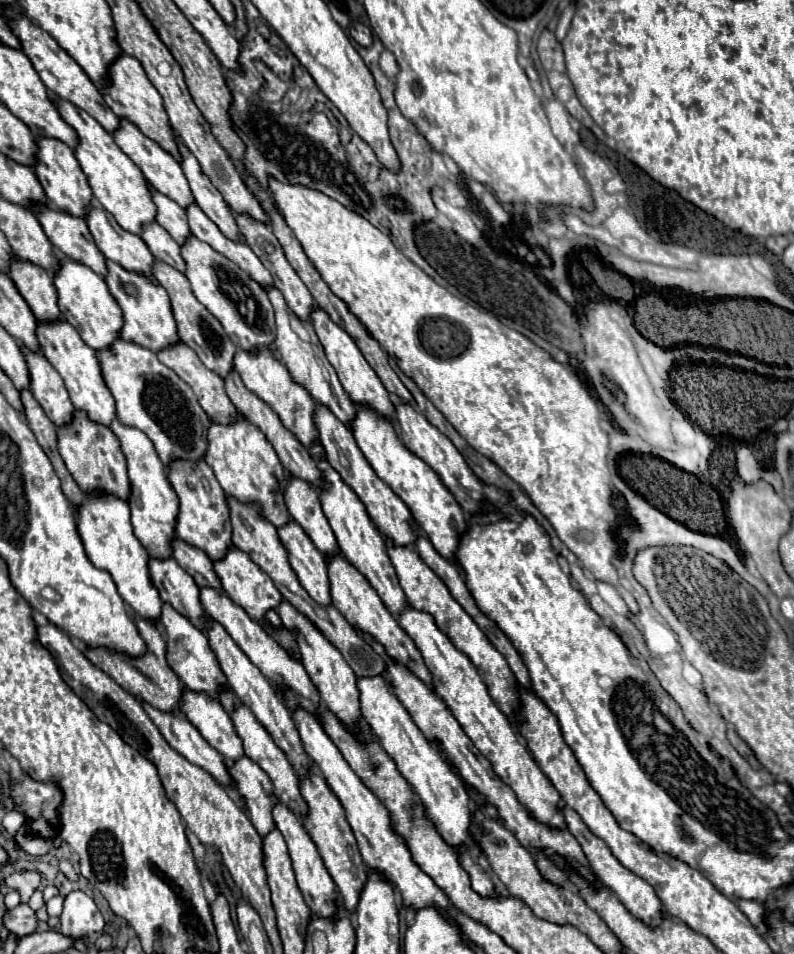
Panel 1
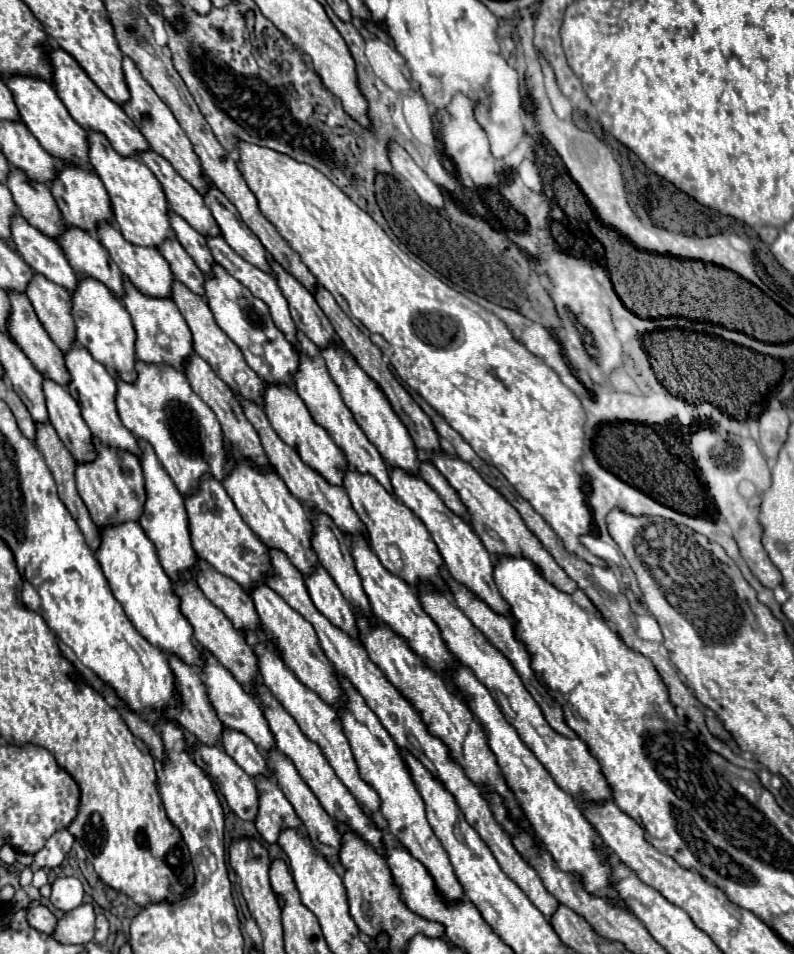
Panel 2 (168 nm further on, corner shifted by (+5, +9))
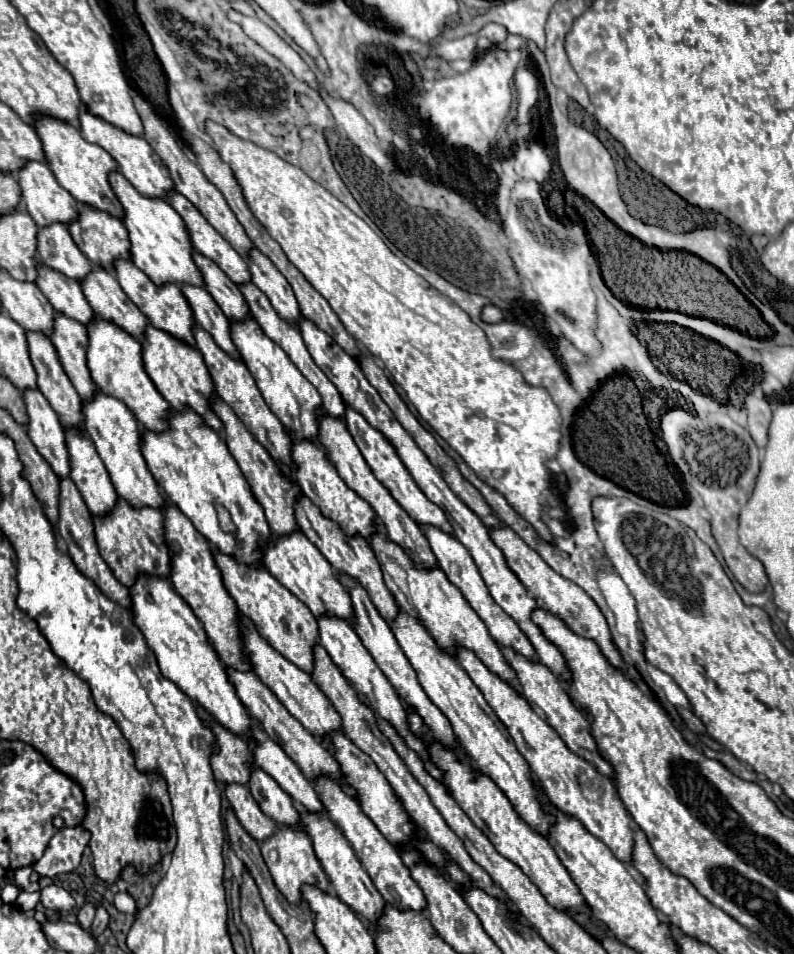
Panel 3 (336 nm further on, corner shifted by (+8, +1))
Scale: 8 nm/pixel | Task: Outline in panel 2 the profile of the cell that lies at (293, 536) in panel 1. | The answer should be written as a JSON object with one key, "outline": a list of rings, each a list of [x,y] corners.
{"outline":[[[318,566],[314,574],[306,576],[306,588],[320,614],[324,614],[336,628],[346,632],[350,638],[360,640],[354,610],[348,606],[346,598],[340,594],[336,582],[322,566]]]}

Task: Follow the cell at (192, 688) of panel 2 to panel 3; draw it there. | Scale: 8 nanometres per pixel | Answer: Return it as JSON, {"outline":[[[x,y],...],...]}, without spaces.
{"outline":[[[197,706],[197,714],[203,724],[213,730],[217,740],[217,754],[211,754],[211,768],[215,780],[219,780],[221,784],[247,784],[249,764],[253,762],[253,756],[249,754],[245,738],[235,736],[225,726],[221,726],[203,706]]]}

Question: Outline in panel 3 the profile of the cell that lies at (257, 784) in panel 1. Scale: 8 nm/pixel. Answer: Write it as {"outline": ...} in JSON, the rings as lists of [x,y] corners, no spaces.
{"outline":[[[277,826],[277,830],[273,832],[273,836],[269,836],[267,840],[261,842],[261,854],[263,854],[263,860],[265,860],[269,872],[271,872],[273,880],[275,880],[279,892],[281,892],[289,902],[305,906],[305,904],[301,902],[301,892],[299,892],[299,888],[301,888],[303,884],[315,884],[315,886],[321,886],[321,890],[327,890],[329,880],[327,880],[327,876],[325,876],[321,864],[319,864],[315,852],[313,852],[313,844],[311,844],[311,838],[307,836],[307,832],[297,830],[297,828],[293,828],[293,826]]]}

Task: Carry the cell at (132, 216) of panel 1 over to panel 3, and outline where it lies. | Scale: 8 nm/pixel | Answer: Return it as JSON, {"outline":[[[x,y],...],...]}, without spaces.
{"outline":[[[119,172],[109,174],[109,184],[123,206],[123,222],[129,232],[131,242],[131,260],[137,268],[141,268],[155,284],[195,284],[203,286],[201,272],[197,270],[191,254],[193,246],[189,242],[189,234],[185,230],[183,218],[175,212],[175,208],[165,198],[147,198],[135,190],[135,186]]]}

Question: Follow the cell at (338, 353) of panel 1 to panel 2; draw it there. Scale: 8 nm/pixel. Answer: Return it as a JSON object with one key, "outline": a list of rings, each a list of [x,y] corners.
{"outline":[[[330,344],[328,348],[324,348],[322,350],[322,358],[326,362],[326,368],[328,368],[334,384],[340,390],[340,396],[342,396],[344,404],[354,414],[354,420],[358,422],[358,426],[362,428],[366,438],[378,448],[378,452],[384,458],[384,462],[388,466],[392,466],[392,468],[404,470],[406,474],[416,474],[416,470],[418,470],[416,446],[414,446],[406,426],[400,422],[400,418],[392,410],[388,398],[376,386],[376,382],[372,378],[368,378],[368,374],[356,364],[356,360],[344,348],[340,348],[336,344]]]}

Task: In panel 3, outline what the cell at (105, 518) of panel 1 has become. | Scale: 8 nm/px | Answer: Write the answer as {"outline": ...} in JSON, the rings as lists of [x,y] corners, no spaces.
{"outline":[[[139,574],[135,584],[129,588],[131,614],[135,626],[143,632],[147,646],[153,650],[161,674],[175,682],[191,700],[199,702],[217,722],[239,736],[249,736],[251,716],[235,694],[225,674],[225,664],[219,660],[211,642],[205,638],[201,622],[189,610],[189,604],[173,590],[165,576]]]}

